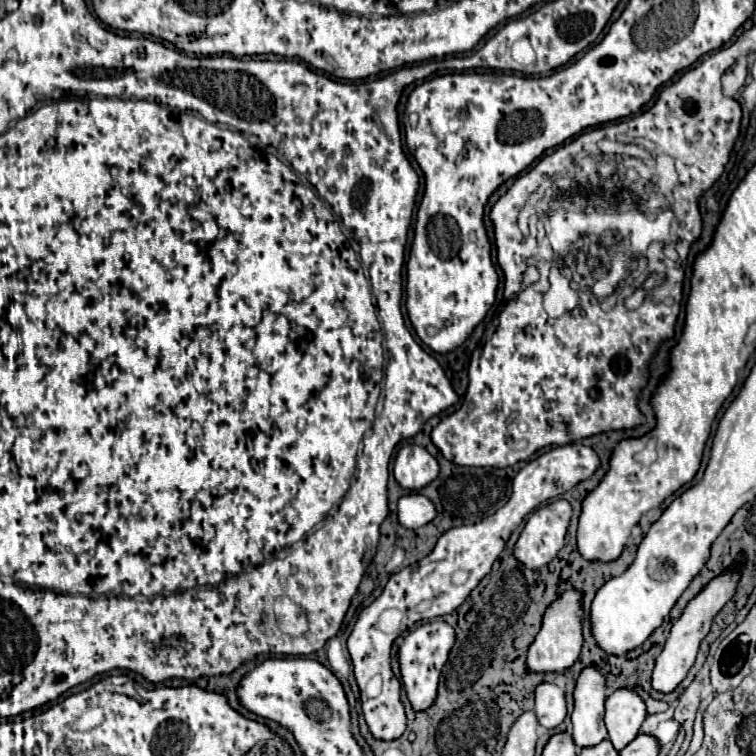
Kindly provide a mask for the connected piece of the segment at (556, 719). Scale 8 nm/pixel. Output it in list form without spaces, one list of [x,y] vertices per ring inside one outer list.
[[[541,684],[535,690],[535,716],[539,720],[539,724],[547,730],[557,728],[567,710],[565,710],[565,694],[559,686],[555,684]]]

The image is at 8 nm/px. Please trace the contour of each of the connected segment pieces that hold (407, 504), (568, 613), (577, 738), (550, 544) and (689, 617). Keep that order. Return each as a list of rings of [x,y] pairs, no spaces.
[[[407,494],[399,500],[397,518],[401,526],[415,530],[429,524],[435,518],[435,506],[423,494]]]
[[[577,590],[563,592],[561,598],[547,608],[547,612],[543,616],[541,632],[535,636],[533,644],[529,646],[527,660],[525,660],[525,670],[539,672],[539,674],[565,672],[567,668],[571,668],[577,662],[581,646],[583,646],[583,634],[581,634],[581,596],[583,594],[577,592]]]
[[[589,666],[581,672],[575,686],[575,708],[571,714],[571,738],[577,750],[597,746],[597,742],[607,738],[607,728],[603,724],[605,690],[605,678],[595,666]]]
[[[555,500],[555,502],[547,504],[547,506],[541,506],[539,510],[535,510],[529,516],[529,520],[527,520],[517,544],[515,544],[513,556],[523,566],[527,566],[531,570],[549,564],[559,554],[559,550],[565,546],[565,534],[567,534],[567,528],[569,528],[571,514],[573,514],[573,508],[571,508],[571,504],[567,500]]]
[[[729,568],[723,576],[711,580],[711,582],[707,584],[707,588],[703,588],[703,592],[699,592],[699,594],[687,604],[683,616],[673,624],[671,634],[669,634],[669,638],[667,638],[667,642],[665,642],[665,648],[663,648],[661,656],[657,658],[657,662],[655,662],[655,670],[653,670],[653,676],[651,676],[651,686],[653,686],[653,690],[657,690],[657,692],[661,692],[661,694],[669,694],[669,692],[673,692],[673,690],[685,680],[687,672],[689,672],[691,666],[695,664],[699,644],[701,644],[701,640],[707,636],[713,618],[717,616],[717,612],[719,612],[719,610],[731,600],[731,596],[735,594],[737,578],[739,578],[739,572],[735,572],[735,568]]]

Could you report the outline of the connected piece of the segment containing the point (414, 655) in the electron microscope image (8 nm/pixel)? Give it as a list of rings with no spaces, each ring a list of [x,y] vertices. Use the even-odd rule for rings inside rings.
[[[443,620],[423,622],[403,638],[397,658],[399,658],[401,680],[405,684],[409,704],[415,712],[425,712],[429,706],[433,706],[433,702],[437,698],[441,668],[445,666],[445,662],[449,658],[449,650],[453,648],[453,642],[455,642],[455,630],[453,630],[453,626],[449,626]]]

